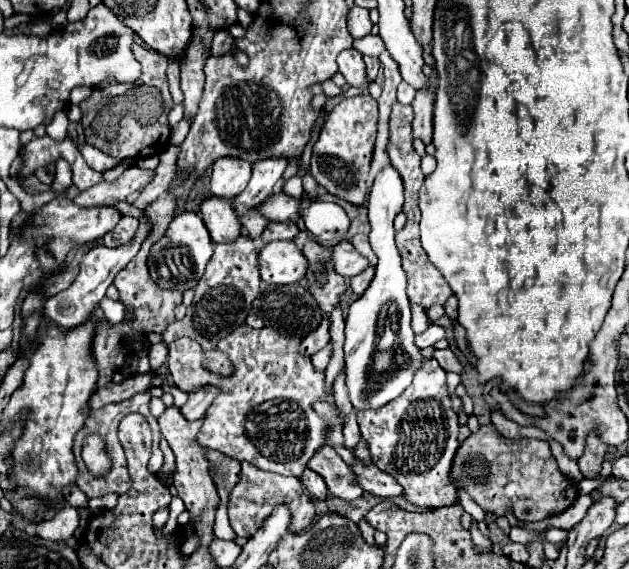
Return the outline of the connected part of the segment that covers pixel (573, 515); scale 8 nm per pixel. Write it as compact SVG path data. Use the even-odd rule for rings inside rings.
M589 494L578 496L574 503L561 514L534 523L520 522L519 525L521 528L529 530L544 530L555 527L568 531L584 518L592 504Z

